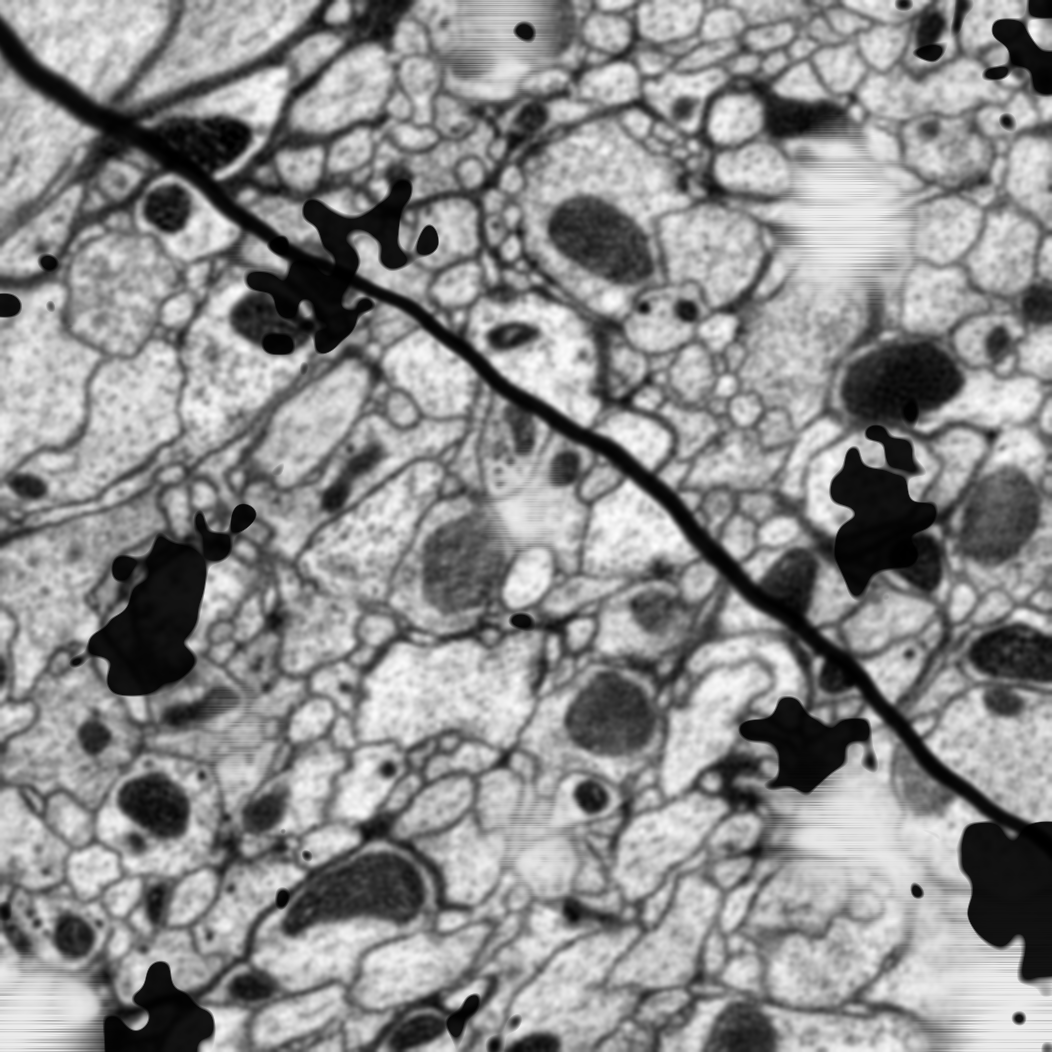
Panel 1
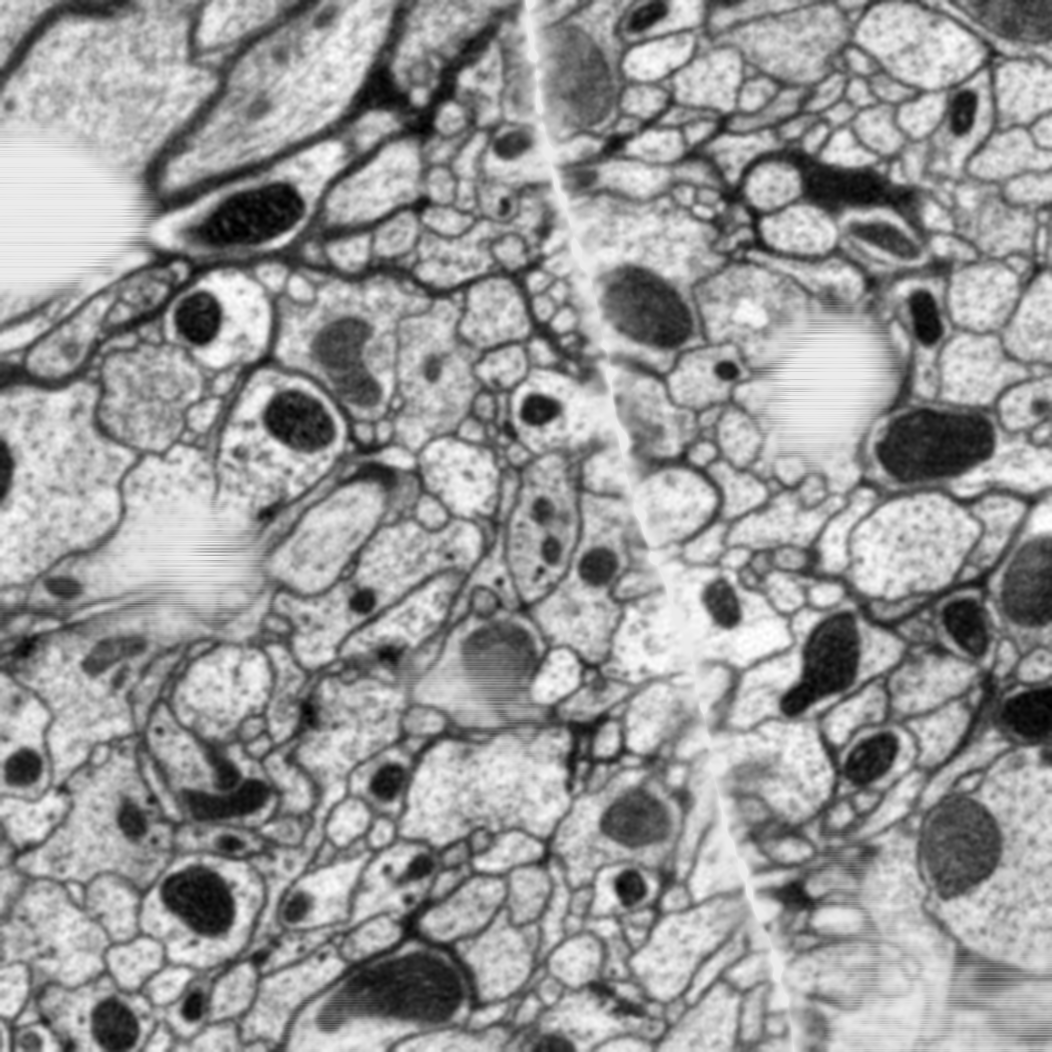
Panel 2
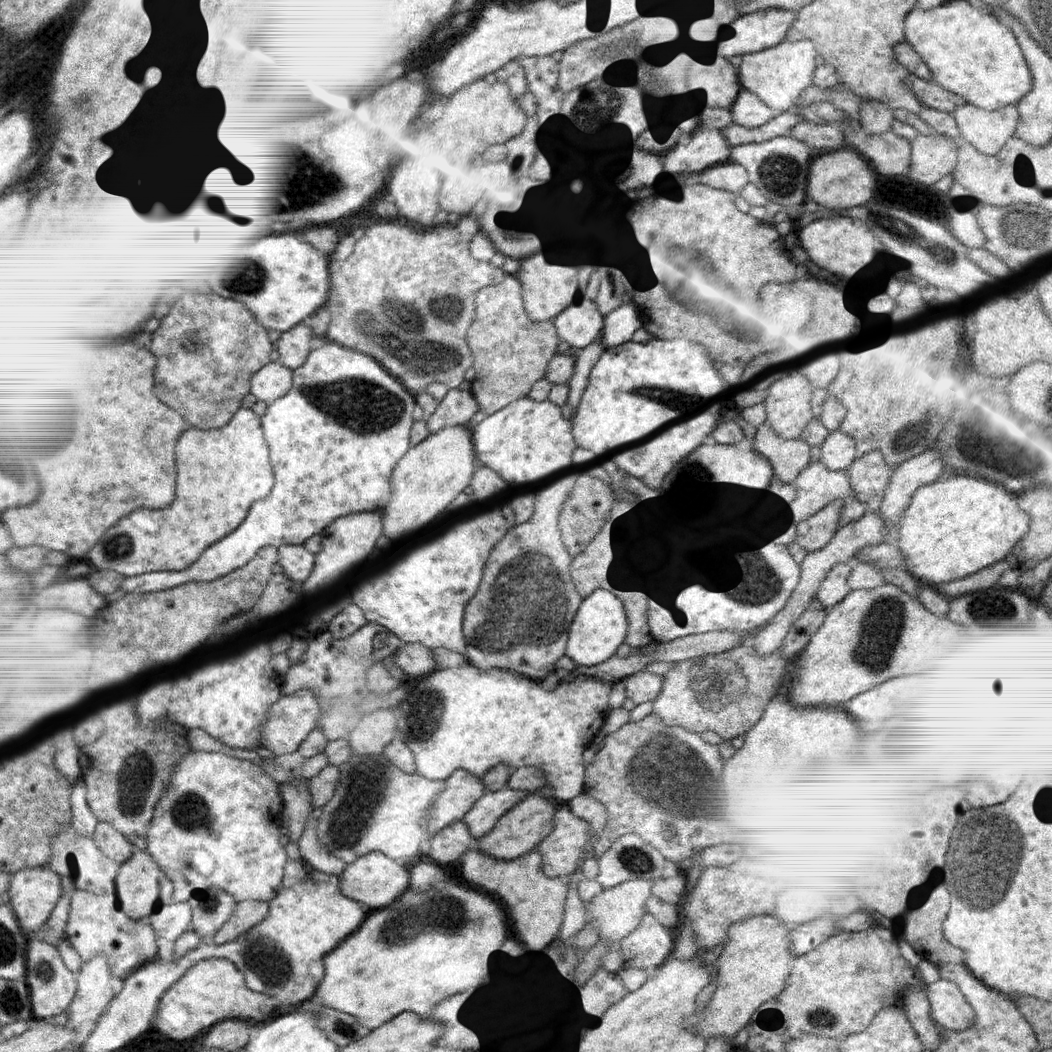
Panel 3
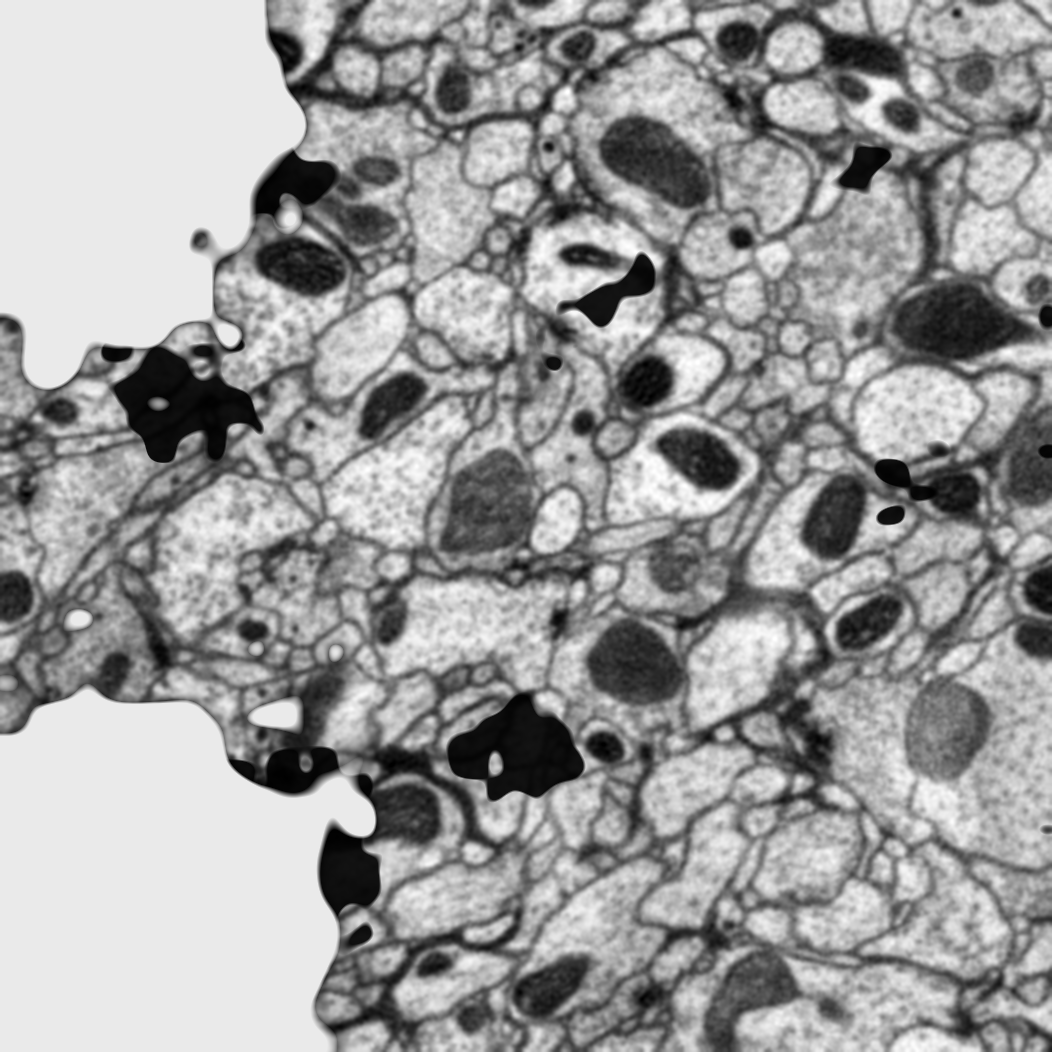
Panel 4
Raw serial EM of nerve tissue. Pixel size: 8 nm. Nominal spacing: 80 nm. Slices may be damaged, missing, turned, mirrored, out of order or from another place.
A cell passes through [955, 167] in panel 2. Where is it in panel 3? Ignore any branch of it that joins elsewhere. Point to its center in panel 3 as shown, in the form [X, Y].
[1040, 114]

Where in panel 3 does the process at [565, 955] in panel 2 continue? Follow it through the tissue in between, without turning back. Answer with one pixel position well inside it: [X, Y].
[619, 911]

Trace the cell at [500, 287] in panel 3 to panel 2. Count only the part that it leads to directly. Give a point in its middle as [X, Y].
[437, 380]

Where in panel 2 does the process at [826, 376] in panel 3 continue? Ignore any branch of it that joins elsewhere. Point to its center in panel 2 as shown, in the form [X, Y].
[753, 395]

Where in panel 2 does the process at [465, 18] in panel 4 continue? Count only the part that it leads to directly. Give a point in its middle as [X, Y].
[465, 165]

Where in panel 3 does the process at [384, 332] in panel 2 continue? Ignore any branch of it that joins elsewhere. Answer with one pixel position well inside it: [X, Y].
[394, 270]

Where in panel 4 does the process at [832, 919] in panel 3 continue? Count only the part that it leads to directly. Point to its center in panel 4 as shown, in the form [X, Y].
[761, 821]

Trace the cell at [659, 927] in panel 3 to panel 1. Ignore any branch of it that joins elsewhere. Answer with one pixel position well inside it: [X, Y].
[590, 880]

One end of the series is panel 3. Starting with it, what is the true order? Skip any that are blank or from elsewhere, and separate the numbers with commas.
3, 4, 1, 2

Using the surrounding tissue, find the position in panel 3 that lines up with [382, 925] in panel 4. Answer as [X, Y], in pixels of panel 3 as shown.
[414, 1037]

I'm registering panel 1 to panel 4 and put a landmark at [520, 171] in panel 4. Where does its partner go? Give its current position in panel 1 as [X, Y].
[468, 248]

